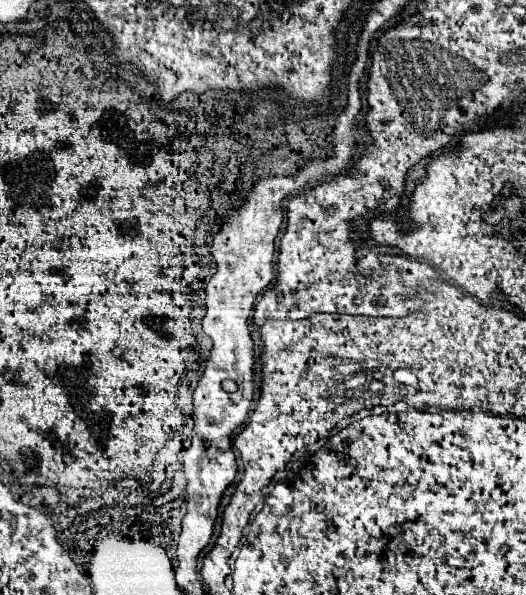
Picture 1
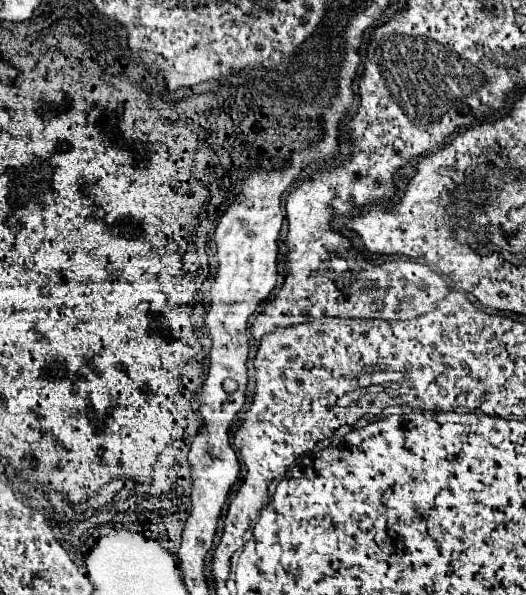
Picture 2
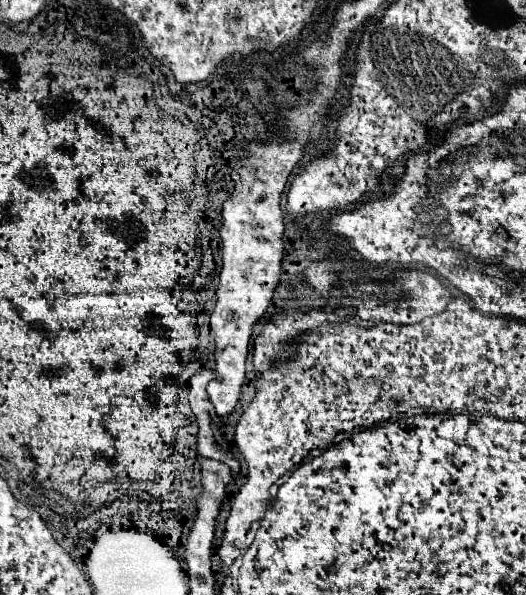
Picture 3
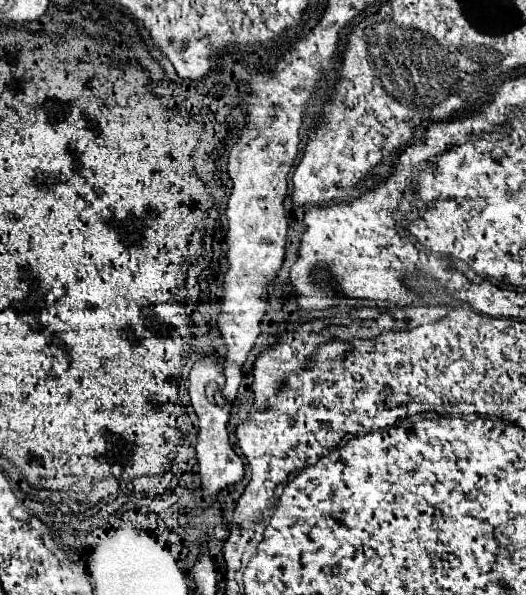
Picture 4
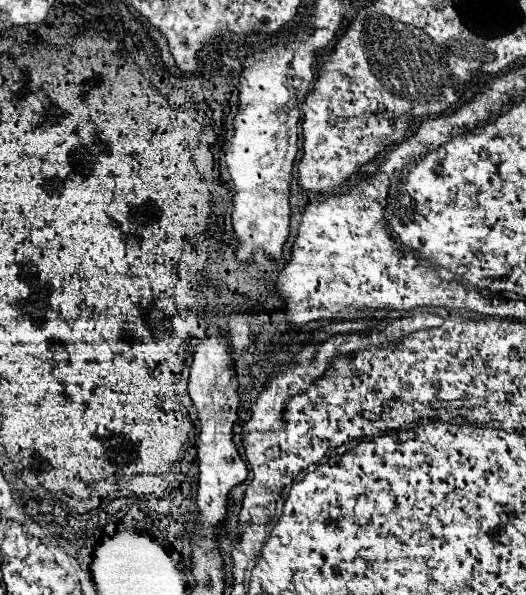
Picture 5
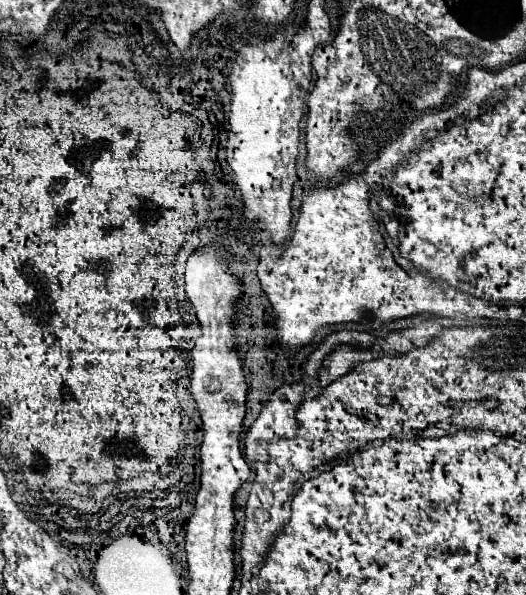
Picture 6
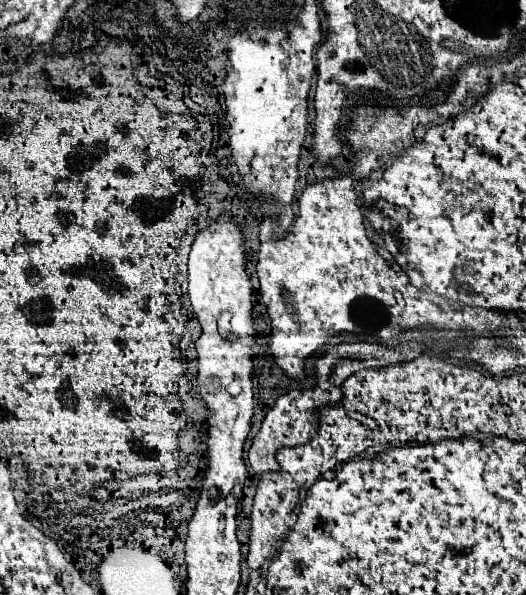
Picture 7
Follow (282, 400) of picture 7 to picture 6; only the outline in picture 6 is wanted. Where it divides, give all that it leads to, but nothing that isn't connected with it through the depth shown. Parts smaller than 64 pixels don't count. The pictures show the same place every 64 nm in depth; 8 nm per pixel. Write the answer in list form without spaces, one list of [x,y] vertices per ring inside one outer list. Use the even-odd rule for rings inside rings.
[[[292,382],[288,386],[284,384],[276,392],[272,392],[268,402],[262,404],[256,422],[244,432],[248,460],[268,460],[268,454],[264,452],[268,440],[292,436],[292,432],[296,432],[296,404],[300,404],[300,398],[312,398],[304,396],[304,390],[304,382]]]

